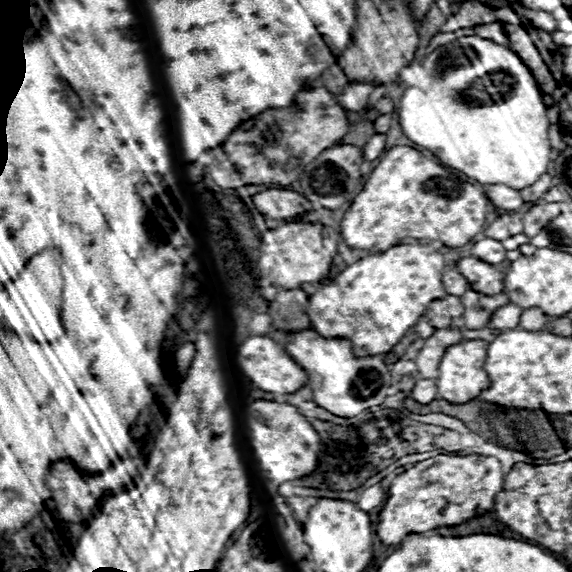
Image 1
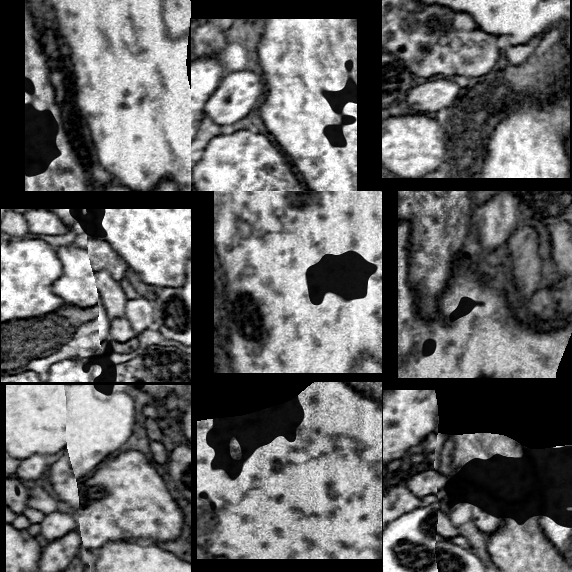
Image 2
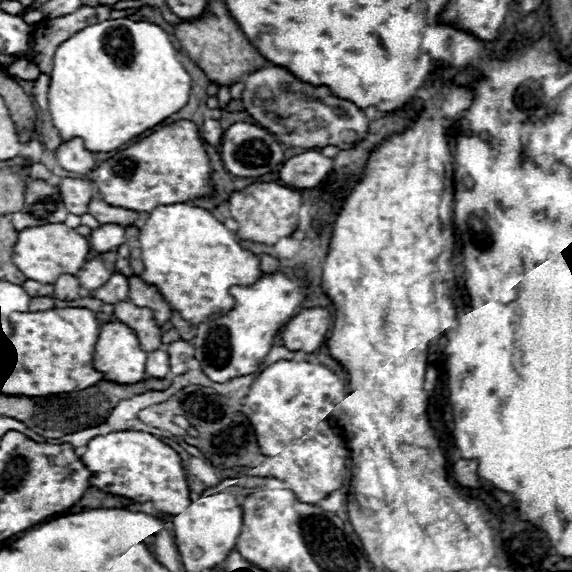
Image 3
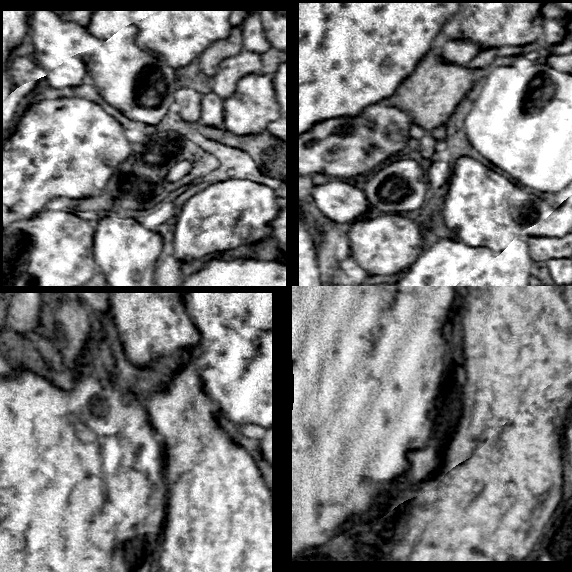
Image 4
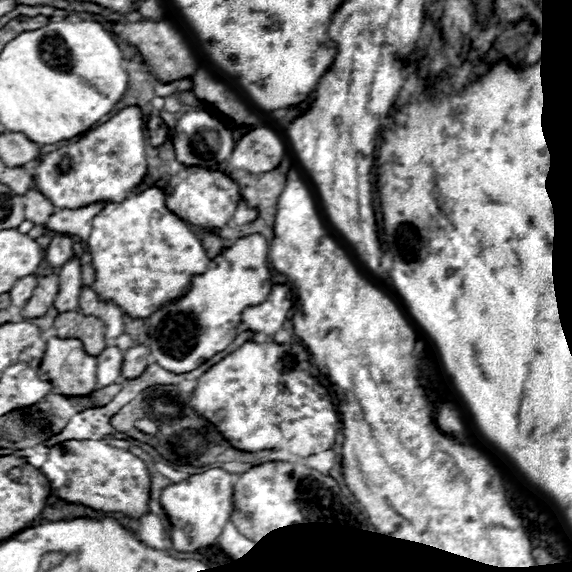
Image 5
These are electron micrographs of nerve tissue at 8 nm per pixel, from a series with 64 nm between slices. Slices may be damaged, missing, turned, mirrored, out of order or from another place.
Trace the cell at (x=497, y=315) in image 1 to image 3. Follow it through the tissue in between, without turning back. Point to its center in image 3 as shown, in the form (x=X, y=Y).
(x=115, y=290)

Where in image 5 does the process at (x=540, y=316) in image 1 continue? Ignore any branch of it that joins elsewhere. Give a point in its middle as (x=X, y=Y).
(x=22, y=289)

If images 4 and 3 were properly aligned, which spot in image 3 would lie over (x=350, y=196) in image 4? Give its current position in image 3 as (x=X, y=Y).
(x=298, y=163)

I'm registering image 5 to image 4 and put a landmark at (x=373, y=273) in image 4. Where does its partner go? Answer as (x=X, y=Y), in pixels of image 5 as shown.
(x=220, y=228)

